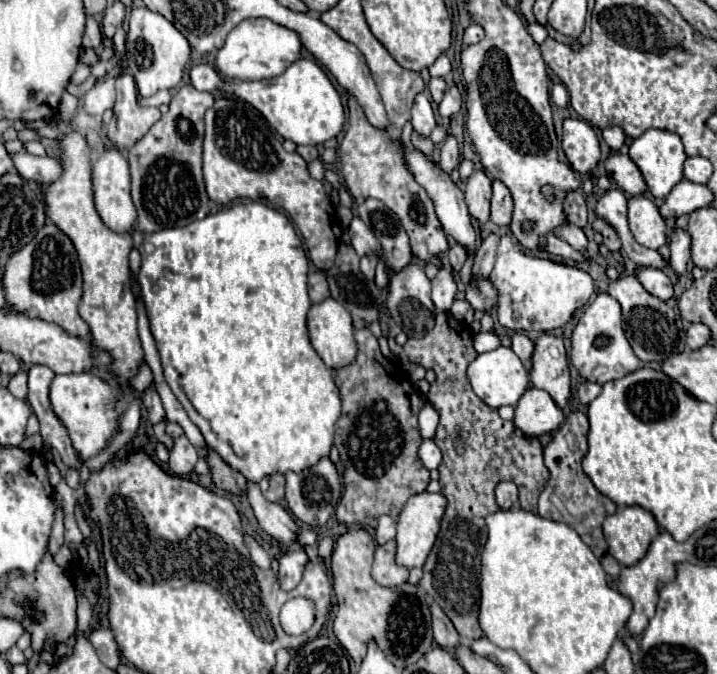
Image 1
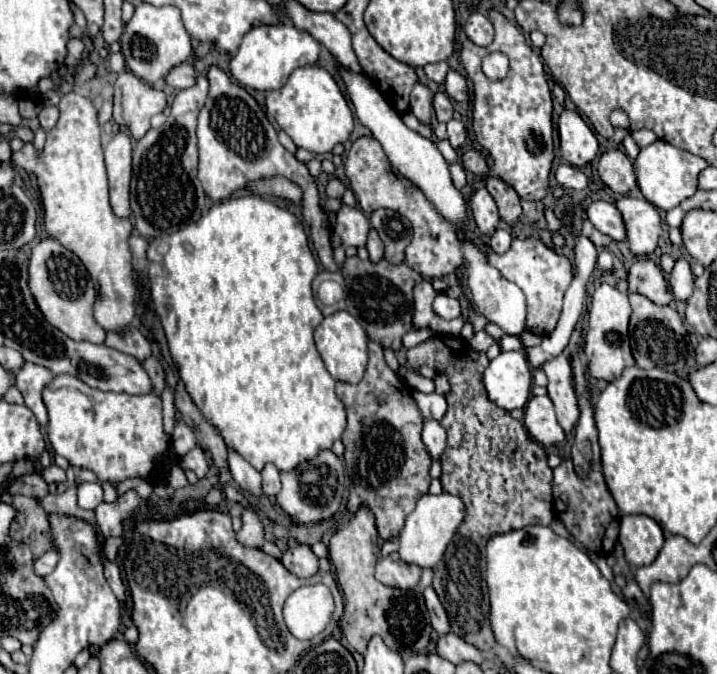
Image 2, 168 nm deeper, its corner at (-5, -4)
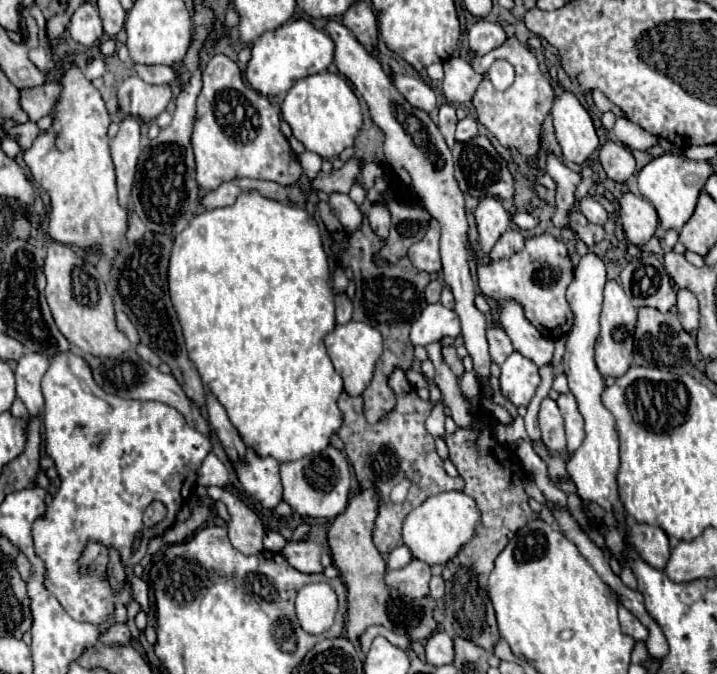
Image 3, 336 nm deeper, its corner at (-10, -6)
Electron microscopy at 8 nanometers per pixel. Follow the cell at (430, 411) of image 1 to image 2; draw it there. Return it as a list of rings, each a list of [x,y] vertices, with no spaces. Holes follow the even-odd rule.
[[[418,390],[412,392],[424,420],[440,420],[446,414],[446,398],[440,394],[422,394]]]

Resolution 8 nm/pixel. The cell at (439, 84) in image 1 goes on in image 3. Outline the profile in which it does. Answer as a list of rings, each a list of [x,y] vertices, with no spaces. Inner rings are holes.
[[[441,104],[439,106],[439,130],[441,130],[449,148],[453,148],[453,144],[455,144],[455,138],[453,138],[455,126],[457,126],[455,108],[451,104]]]

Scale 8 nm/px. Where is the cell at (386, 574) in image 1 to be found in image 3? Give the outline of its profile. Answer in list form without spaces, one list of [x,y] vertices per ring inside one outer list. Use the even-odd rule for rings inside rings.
[[[413,560],[409,566],[401,570],[387,570],[385,574],[385,582],[411,600],[429,596],[429,578],[431,568],[421,560]]]

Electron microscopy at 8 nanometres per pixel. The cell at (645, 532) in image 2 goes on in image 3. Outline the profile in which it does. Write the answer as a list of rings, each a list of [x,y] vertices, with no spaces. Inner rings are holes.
[[[631,524],[629,540],[639,552],[639,556],[653,568],[663,570],[669,560],[669,538],[659,526],[651,524]]]

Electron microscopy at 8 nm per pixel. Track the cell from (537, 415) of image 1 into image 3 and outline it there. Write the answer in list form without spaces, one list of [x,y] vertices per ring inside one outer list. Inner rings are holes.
[[[545,398],[541,402],[539,410],[539,428],[543,434],[543,444],[557,454],[565,454],[565,428],[563,428],[563,416],[557,408],[557,404],[551,398]]]

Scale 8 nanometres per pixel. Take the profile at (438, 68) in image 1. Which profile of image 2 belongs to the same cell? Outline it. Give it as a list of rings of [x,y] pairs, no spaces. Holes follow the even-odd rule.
[[[436,62],[436,64],[426,64],[424,66],[424,72],[430,80],[434,80],[436,84],[442,84],[446,80],[446,74],[448,74],[450,66],[448,62]]]

